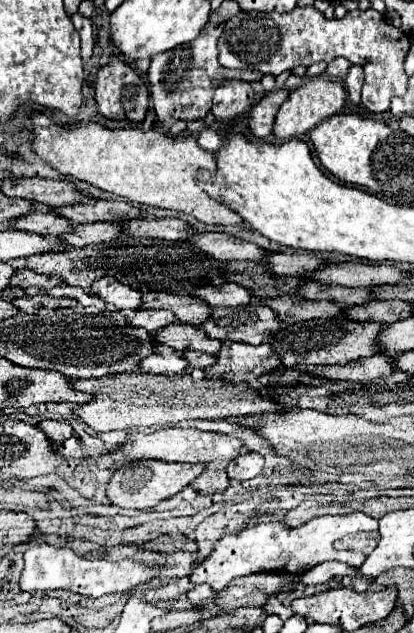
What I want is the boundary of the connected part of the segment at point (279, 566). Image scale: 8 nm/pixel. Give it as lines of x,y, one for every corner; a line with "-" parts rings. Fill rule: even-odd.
353,511
347,515
335,515
335,517
315,517
307,523
303,523
297,529
289,529
279,523
259,523
255,527
241,529
237,533
227,533
223,539
215,545
213,553
195,569
197,581
191,581
195,585
207,583
211,589
221,591
229,585
233,577
239,575
251,575
251,573
305,573
307,569
325,563
325,561
341,561
351,567
359,567
365,561
363,553
351,553
351,551
335,551
333,541
353,535
359,531
375,531
377,519

